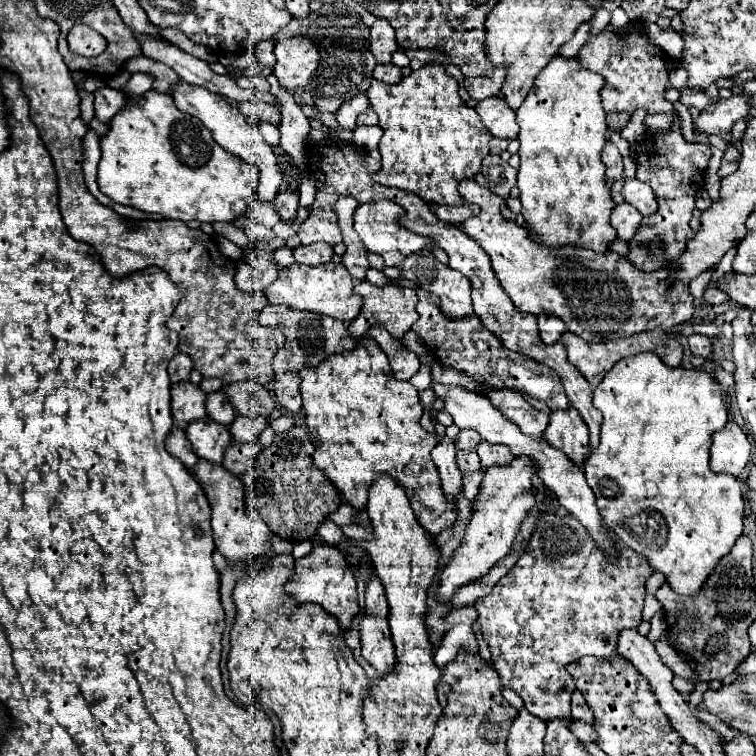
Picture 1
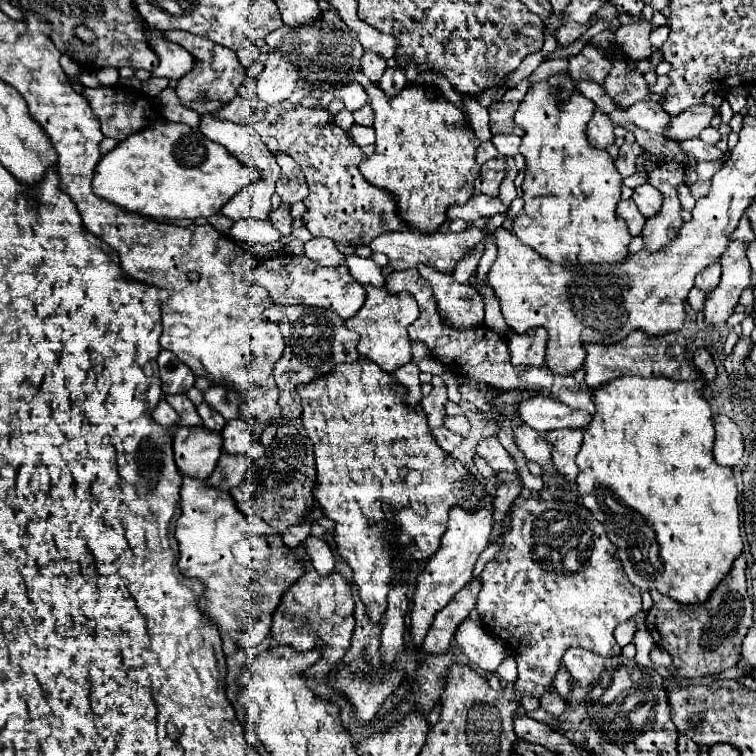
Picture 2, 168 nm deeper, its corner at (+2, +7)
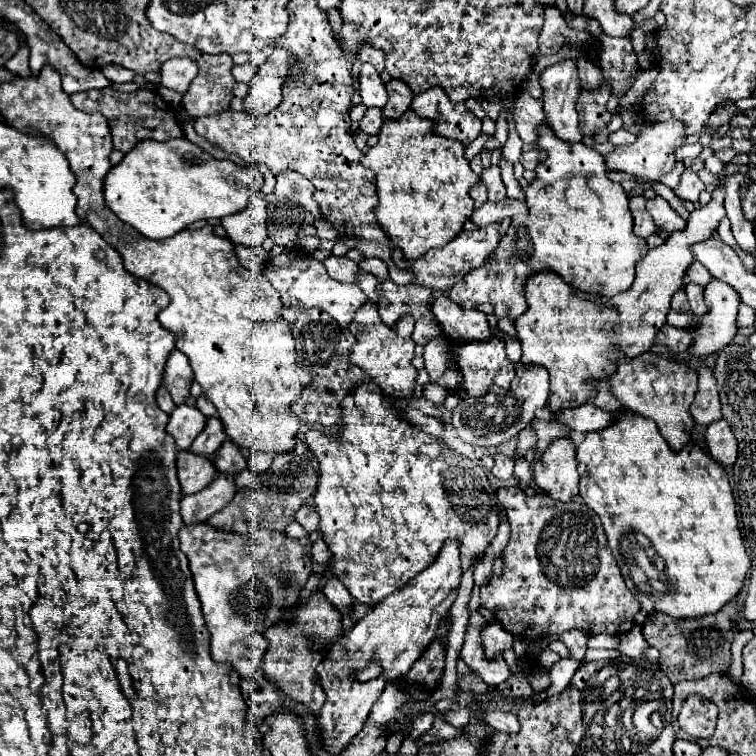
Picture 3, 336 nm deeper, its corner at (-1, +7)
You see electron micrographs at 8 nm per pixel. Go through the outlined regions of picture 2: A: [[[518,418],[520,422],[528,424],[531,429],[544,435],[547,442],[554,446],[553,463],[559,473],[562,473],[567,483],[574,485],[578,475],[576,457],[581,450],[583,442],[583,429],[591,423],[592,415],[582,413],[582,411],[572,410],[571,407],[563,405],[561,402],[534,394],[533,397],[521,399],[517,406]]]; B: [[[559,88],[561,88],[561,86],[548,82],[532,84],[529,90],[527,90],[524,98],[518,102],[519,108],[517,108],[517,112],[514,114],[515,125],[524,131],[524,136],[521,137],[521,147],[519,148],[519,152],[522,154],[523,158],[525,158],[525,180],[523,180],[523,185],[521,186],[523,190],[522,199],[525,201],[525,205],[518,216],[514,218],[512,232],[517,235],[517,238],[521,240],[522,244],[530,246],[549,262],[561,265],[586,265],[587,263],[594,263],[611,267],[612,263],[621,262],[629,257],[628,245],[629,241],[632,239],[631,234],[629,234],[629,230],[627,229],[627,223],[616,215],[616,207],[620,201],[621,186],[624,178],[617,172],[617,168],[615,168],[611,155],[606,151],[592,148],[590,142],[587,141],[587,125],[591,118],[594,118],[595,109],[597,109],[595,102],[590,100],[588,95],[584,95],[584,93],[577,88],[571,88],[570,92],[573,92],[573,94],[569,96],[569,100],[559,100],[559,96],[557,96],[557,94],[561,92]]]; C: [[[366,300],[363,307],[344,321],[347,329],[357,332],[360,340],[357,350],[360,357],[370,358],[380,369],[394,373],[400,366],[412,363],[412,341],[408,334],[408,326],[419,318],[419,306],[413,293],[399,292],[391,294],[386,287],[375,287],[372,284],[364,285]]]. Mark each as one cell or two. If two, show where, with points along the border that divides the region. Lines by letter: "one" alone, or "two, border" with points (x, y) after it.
A: two, border (582, 429), (575, 426), (565, 426), (550, 429), (543, 434)
B: one
C: one

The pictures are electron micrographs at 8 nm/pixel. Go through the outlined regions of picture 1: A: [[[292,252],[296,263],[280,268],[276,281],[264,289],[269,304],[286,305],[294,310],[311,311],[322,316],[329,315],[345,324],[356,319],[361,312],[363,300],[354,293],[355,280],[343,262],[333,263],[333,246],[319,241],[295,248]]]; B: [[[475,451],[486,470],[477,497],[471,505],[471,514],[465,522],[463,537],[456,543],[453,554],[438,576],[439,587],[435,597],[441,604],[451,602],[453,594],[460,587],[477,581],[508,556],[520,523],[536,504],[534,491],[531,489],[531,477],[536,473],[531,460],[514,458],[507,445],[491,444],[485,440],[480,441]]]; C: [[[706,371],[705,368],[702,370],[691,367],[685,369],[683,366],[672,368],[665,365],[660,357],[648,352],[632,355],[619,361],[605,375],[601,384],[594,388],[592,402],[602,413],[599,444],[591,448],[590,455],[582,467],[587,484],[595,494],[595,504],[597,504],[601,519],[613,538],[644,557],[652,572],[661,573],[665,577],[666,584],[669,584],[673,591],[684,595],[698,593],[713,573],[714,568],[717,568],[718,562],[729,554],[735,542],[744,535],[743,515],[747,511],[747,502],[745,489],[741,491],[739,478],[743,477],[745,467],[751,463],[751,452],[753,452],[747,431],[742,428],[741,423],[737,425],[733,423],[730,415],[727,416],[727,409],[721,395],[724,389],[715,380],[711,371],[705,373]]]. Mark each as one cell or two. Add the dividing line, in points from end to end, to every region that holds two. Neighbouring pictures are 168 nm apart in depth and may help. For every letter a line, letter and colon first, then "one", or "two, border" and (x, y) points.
A: two, border (331, 261), (317, 265), (296, 263)
B: two, border (513, 457), (507, 465), (494, 465), (486, 468)
C: two, border (729, 417), (724, 427), (712, 435), (709, 467), (716, 472), (733, 474), (738, 478)

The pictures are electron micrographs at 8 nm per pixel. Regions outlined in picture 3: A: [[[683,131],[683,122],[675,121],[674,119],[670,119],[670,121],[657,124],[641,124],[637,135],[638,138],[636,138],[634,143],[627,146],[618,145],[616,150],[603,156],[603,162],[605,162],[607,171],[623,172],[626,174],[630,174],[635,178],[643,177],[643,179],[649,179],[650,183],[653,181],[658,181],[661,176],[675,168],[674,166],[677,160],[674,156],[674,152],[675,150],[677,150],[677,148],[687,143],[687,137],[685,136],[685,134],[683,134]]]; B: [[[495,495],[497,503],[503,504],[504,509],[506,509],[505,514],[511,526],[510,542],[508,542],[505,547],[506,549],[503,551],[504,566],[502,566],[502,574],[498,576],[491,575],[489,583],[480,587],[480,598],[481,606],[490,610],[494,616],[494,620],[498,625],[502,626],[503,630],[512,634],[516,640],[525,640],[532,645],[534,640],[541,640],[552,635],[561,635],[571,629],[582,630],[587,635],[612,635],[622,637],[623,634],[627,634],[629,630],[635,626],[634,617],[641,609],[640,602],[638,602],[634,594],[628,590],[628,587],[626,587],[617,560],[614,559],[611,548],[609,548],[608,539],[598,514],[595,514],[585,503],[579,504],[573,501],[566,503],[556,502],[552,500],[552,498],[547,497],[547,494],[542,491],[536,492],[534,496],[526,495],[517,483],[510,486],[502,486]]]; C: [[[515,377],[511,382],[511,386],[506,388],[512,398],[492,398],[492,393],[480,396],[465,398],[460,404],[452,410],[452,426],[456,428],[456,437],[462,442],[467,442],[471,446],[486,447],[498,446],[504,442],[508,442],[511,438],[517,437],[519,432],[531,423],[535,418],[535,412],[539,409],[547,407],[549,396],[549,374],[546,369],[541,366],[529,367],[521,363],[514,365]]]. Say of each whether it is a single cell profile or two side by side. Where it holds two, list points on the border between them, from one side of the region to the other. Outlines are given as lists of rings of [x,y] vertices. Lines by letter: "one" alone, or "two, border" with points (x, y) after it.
A: one
B: one
C: one

